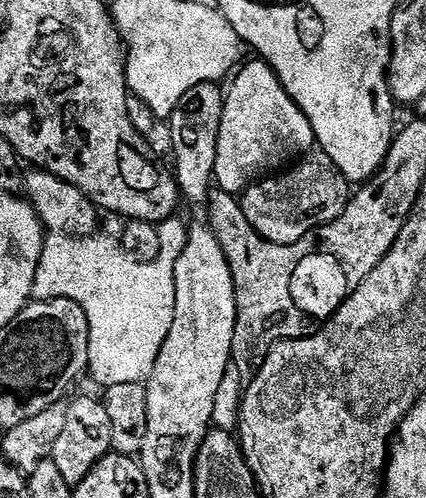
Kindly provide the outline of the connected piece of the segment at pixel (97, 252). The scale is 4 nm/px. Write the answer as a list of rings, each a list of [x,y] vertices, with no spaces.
[[[50,232],[44,238],[41,261],[31,291],[32,298],[36,302],[67,299],[81,305],[89,325],[89,375],[100,383],[100,388],[130,383],[146,384],[153,373],[153,365],[159,362],[159,350],[165,337],[169,337],[169,329],[173,325],[176,256],[164,253],[152,263],[133,261],[133,257],[123,251],[123,244],[118,238],[110,239],[103,234],[80,237]]]

